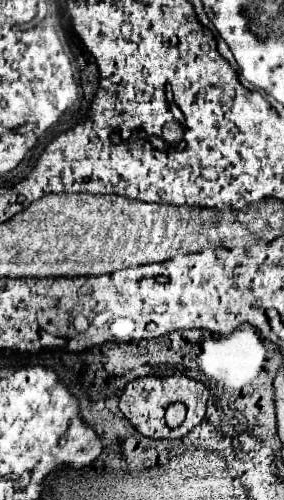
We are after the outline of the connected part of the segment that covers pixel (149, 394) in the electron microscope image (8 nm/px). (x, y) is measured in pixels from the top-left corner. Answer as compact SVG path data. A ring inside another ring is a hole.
M145 376L145 378L137 378L133 382L129 382L119 398L119 408L125 414L125 418L145 436L149 438L183 438L187 432L191 432L205 416L205 404L207 404L209 392L207 388L197 382L191 380L187 376L169 376L169 378L155 378L155 376ZM173 402L185 402L187 406L187 418L179 428L169 428L165 424L165 410L169 404Z

